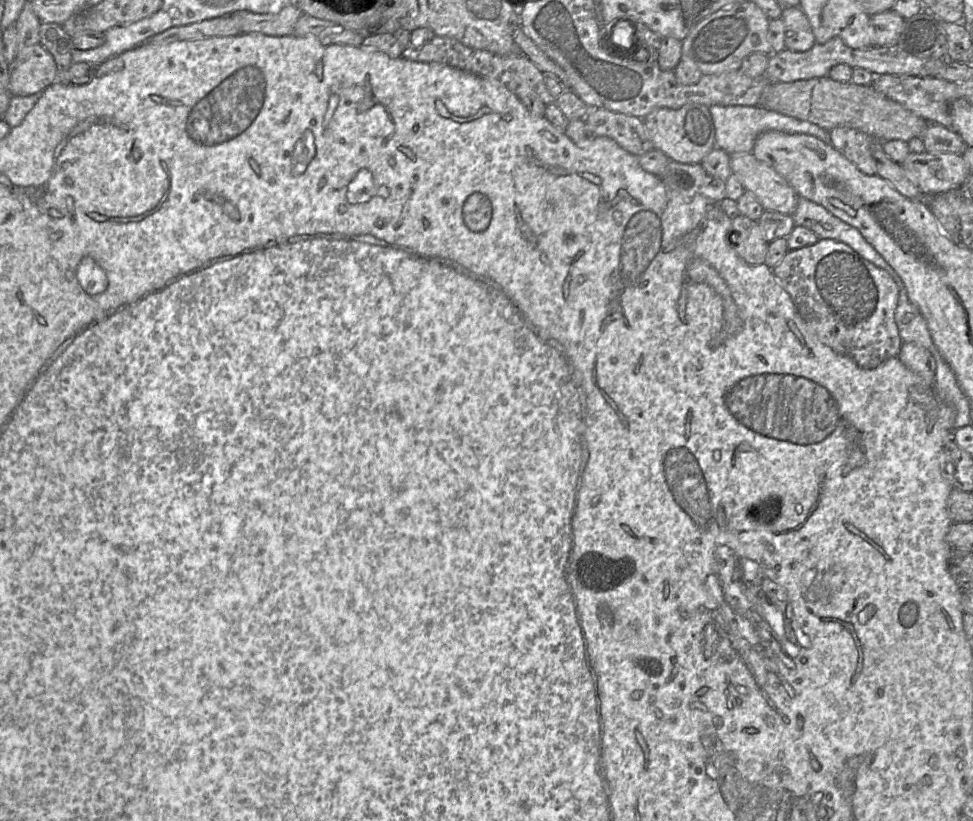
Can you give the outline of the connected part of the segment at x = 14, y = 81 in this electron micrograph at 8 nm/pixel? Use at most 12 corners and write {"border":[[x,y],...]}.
{"border":[[41,45],[18,50],[10,65],[12,96],[42,93],[57,80]]}

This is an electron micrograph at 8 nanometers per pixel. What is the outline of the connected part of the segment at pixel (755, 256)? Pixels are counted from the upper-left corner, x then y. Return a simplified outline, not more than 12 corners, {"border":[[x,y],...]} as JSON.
{"border":[[732,219],[727,243],[748,264],[765,263],[769,243],[758,221]]}

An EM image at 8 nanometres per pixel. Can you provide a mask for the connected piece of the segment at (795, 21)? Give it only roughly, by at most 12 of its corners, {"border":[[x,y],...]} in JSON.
{"border":[[786,7],[781,19],[785,46],[806,52],[816,44],[800,7]]}

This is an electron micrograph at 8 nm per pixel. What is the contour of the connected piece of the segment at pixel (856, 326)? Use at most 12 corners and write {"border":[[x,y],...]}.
{"border":[[847,244],[773,274],[821,342],[874,369],[899,354],[899,288]]}

